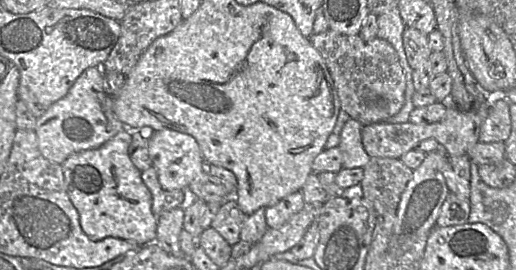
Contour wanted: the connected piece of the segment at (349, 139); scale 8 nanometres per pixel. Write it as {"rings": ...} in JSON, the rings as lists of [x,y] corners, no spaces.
{"rings":[[[352,119],[343,126],[338,145],[343,169],[364,168],[371,159],[362,145],[362,128],[362,124]]]}

